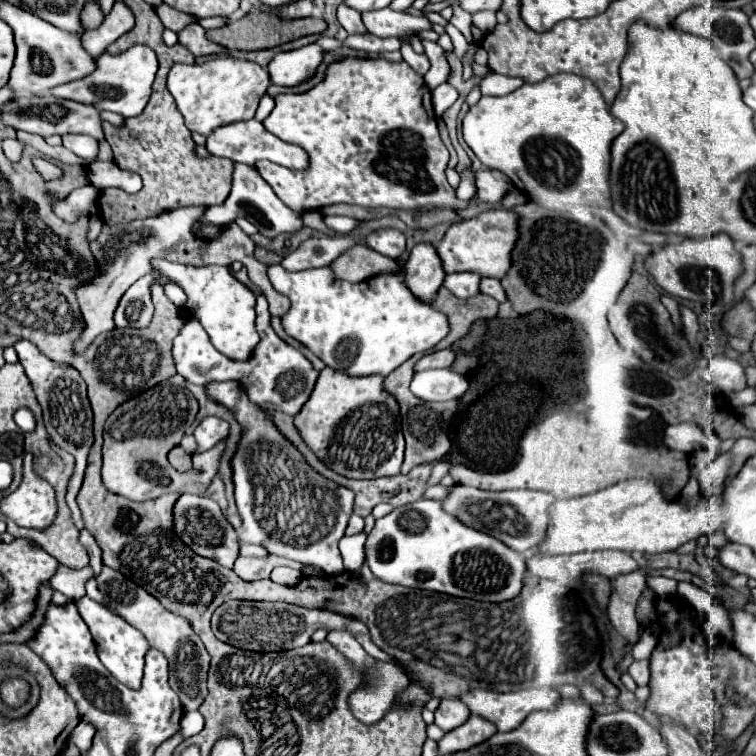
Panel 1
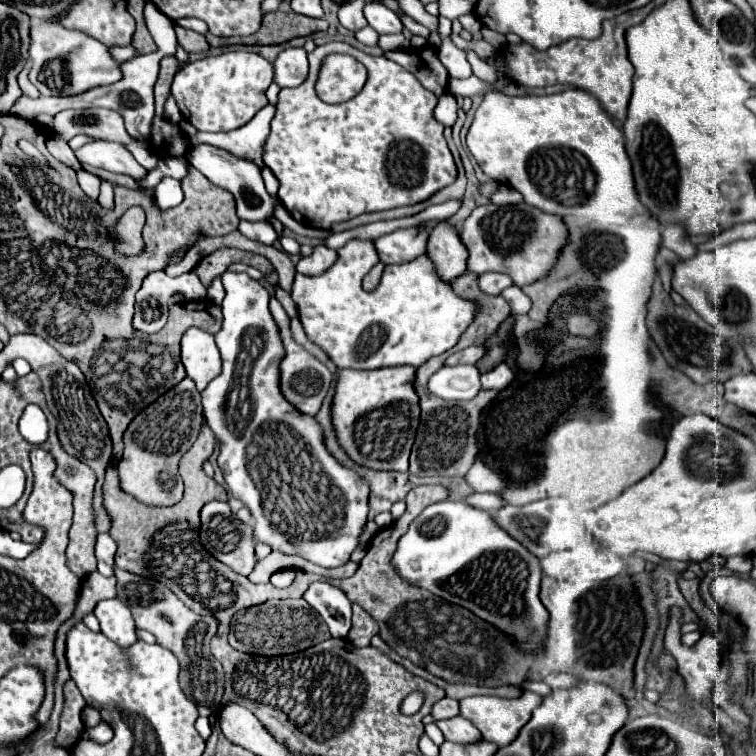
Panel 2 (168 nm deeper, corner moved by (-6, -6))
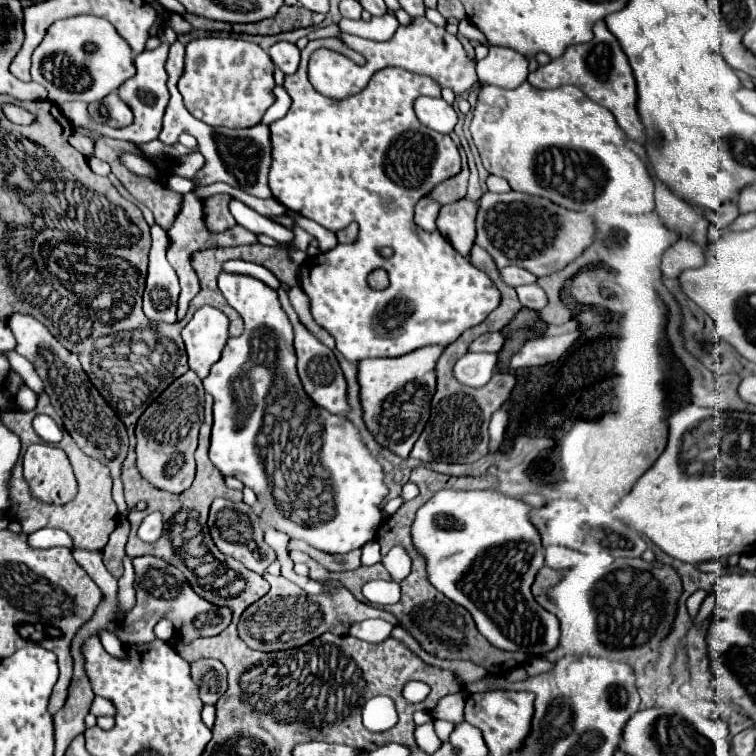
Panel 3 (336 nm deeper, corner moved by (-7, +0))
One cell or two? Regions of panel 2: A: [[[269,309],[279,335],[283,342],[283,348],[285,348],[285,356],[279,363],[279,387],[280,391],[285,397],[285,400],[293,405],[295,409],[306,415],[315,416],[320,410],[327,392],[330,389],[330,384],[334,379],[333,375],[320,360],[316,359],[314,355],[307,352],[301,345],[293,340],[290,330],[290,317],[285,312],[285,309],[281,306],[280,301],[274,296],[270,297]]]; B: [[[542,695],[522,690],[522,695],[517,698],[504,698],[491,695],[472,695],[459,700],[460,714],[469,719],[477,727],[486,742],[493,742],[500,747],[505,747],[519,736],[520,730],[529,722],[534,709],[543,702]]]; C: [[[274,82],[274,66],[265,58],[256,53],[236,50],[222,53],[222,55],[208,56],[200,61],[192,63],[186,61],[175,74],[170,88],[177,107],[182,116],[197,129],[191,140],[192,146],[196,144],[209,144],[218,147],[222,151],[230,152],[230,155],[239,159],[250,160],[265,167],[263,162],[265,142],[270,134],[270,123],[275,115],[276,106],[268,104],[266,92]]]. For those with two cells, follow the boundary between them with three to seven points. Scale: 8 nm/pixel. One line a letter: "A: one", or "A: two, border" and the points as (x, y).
A: one
B: one
C: two, border (267, 104), (245, 124), (236, 129), (198, 132)

